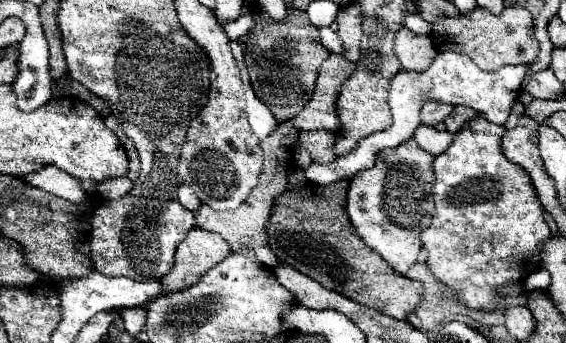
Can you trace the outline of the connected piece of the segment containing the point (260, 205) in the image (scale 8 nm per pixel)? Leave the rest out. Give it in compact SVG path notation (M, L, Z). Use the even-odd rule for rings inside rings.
M285 121L267 139L263 139L261 141L261 149L265 153L263 171L261 171L257 187L251 191L251 195L247 197L247 201L239 209L235 209L235 211L215 211L209 205L201 205L195 211L197 227L201 227L205 231L219 233L229 243L231 249L237 249L241 245L253 247L257 261L261 261L267 267L281 265L281 261L277 261L277 255L269 249L269 233L265 233L265 229L269 227L269 217L271 217L275 199L287 189L287 183L289 183L289 169L291 169L291 163L293 163L293 151L283 141L285 141L287 135L299 135L299 131L301 129L297 129L293 125L293 121Z

